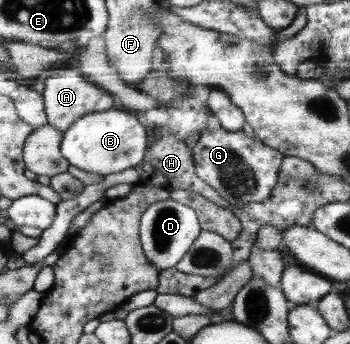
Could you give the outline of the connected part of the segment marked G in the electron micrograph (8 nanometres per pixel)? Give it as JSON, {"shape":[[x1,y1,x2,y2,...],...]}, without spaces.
{"shape":[[222,127,218,129,203,130,198,141,191,147,196,174,206,184,211,185,213,189,225,200,225,204,233,208,242,208,248,202,262,202,271,195,271,190,277,185,277,176,285,157,275,148,266,146,257,137,250,138,242,129,232,132]]}

